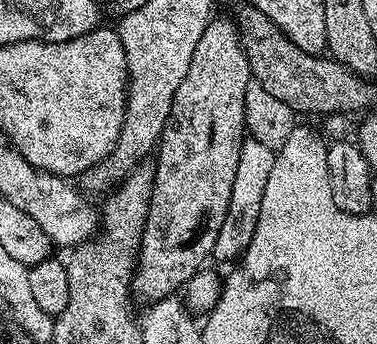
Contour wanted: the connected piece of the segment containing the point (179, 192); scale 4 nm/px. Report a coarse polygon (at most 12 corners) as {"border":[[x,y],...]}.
{"border":[[238,26],[199,35],[155,150],[131,276],[184,290],[225,226],[251,80]]}

